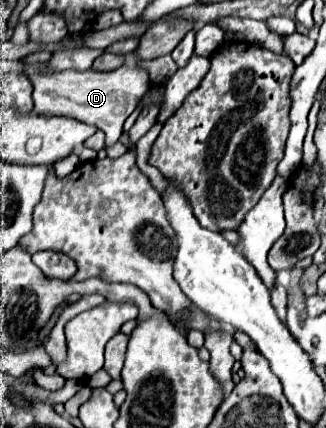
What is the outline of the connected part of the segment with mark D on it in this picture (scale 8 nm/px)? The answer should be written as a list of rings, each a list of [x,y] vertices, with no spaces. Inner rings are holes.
[[[24,62],[24,70],[34,84],[33,112],[76,118],[76,120],[92,124],[104,132],[105,147],[97,153],[97,159],[107,157],[106,148],[112,146],[120,138],[124,120],[136,110],[144,92],[150,90],[148,70],[140,68],[132,62],[128,62],[116,70],[110,70],[110,72],[96,72],[96,70],[54,72],[54,70],[48,70],[44,62],[36,62],[36,64]]]

